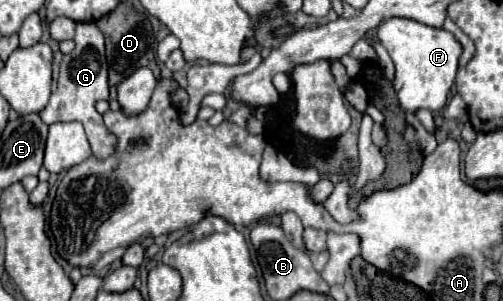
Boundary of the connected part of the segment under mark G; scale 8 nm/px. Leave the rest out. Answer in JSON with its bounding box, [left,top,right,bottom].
[39,22,115,158]

